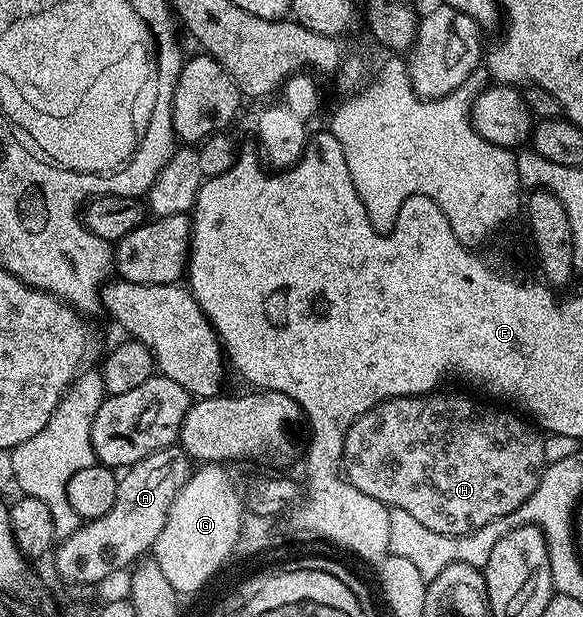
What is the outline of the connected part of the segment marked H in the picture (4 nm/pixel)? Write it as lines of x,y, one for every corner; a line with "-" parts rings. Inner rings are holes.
438,394
409,395
377,403
348,429
340,467
346,482
367,500
412,513
412,517
416,517
424,529
432,529
432,533
467,535
469,531
518,511
520,505
532,497
548,466
544,457
544,438
513,410
497,411
466,395

